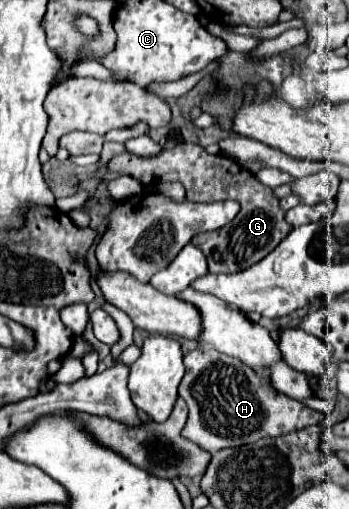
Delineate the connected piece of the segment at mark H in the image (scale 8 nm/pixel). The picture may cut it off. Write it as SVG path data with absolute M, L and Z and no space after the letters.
M195 349L187 353L185 369L187 373L179 385L179 395L187 401L189 419L181 435L209 453L225 447L239 447L267 435L279 437L323 423L325 419L323 413L307 409L299 401L287 399L287 395L269 393L251 367L215 349Z

